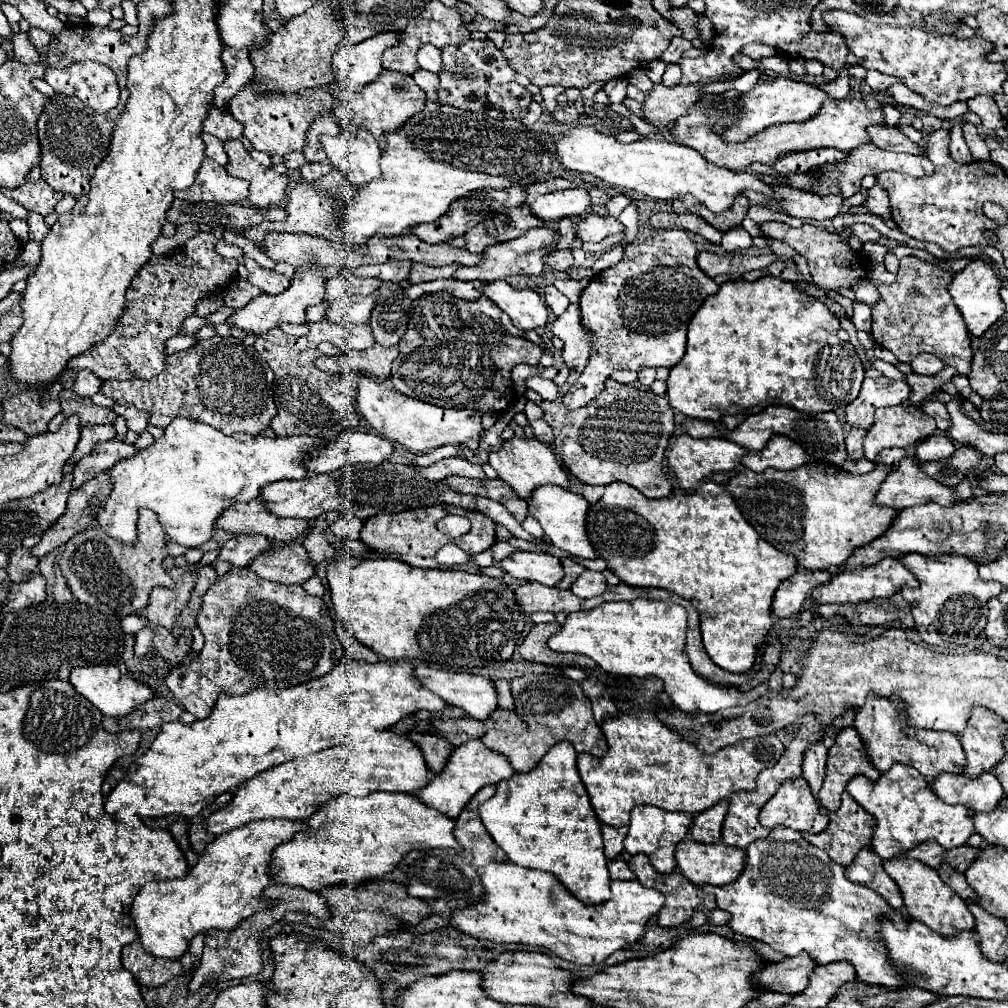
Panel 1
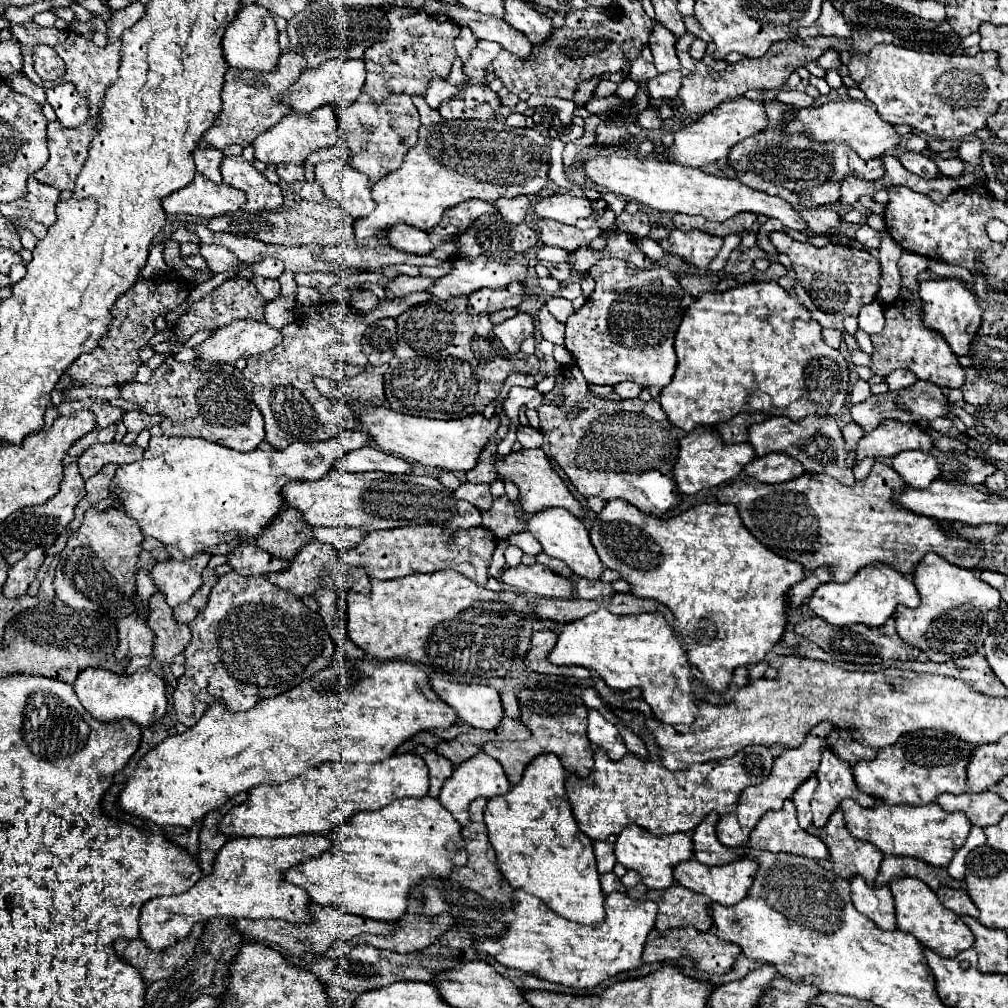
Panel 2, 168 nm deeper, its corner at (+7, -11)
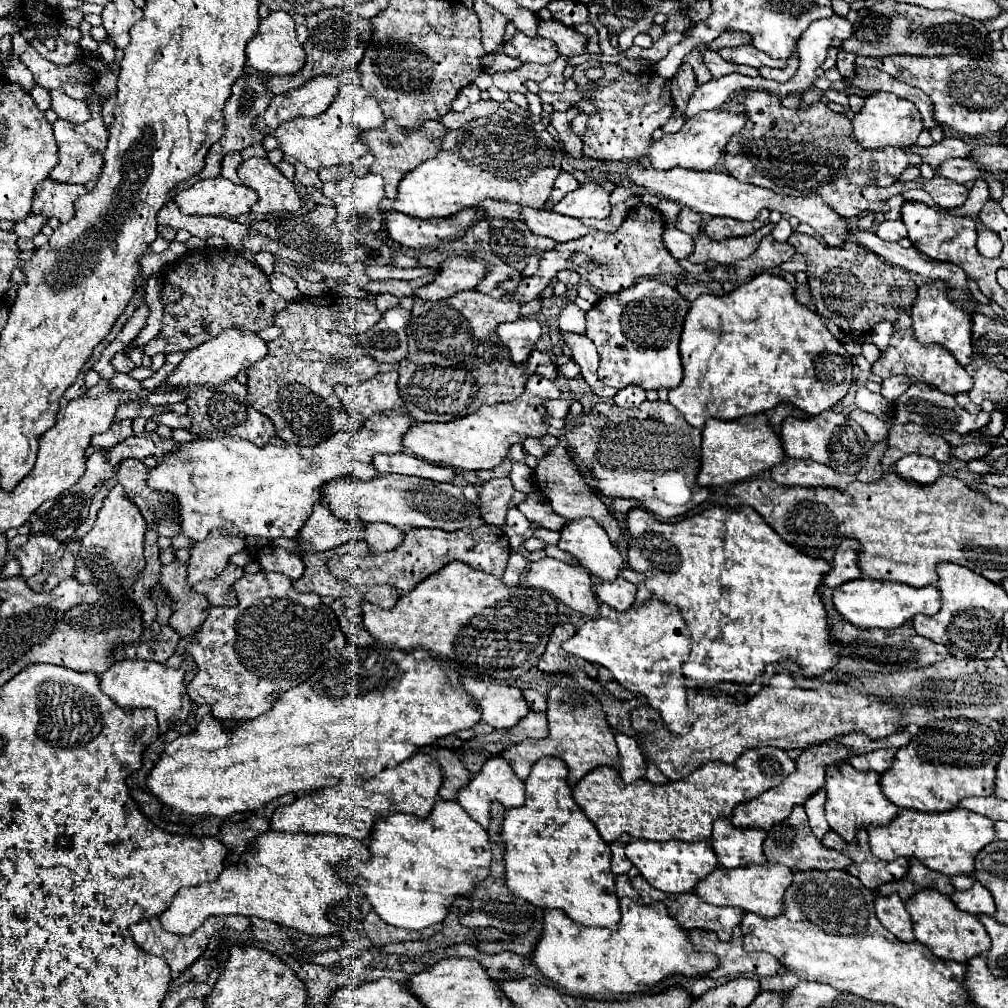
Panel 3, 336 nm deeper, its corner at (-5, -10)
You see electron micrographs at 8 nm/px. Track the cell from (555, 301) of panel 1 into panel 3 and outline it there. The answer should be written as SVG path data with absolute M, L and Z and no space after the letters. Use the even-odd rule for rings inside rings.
M563 334L563 342L569 344L569 348L573 350L573 360L580 366L581 375L591 390L601 398L613 398L617 394L617 390L609 388L601 380L597 380L600 357L593 342L581 334Z

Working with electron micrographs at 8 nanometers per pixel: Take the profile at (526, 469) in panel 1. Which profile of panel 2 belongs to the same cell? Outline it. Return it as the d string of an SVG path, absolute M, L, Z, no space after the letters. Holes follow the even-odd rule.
M521 449L519 453L509 453L503 459L495 461L495 471L501 481L511 481L519 489L519 503L527 515L533 515L535 511L549 509L549 507L563 507L571 511L575 517L583 517L585 509L581 503L571 495L563 479L553 471L553 467L547 461L547 455L543 449Z

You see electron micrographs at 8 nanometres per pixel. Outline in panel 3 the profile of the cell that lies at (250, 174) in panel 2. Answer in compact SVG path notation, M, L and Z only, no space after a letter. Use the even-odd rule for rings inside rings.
M267 158L245 160L239 168L239 178L259 194L259 202L251 208L255 214L273 214L283 210L293 212L301 208L293 182L289 182Z

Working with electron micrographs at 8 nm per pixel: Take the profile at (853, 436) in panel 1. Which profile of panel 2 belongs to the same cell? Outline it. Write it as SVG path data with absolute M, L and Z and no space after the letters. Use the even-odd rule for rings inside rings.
M849 423L847 427L843 427L843 439L847 441L847 445L851 445L849 451L855 451L855 445L857 445L857 441L859 441L861 437L863 437L863 431L857 429L855 423Z

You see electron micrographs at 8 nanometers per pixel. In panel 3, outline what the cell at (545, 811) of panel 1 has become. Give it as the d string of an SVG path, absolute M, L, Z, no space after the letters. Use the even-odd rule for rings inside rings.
M547 756L533 764L531 774L525 784L525 806L507 808L503 822L505 840L505 868L507 868L507 888L539 908L559 908L571 920L583 926L599 926L617 930L621 920L619 898L615 894L615 876L611 872L611 850L609 844L599 836L597 828L585 818L585 812L575 804L571 788L567 786L567 766L563 760Z

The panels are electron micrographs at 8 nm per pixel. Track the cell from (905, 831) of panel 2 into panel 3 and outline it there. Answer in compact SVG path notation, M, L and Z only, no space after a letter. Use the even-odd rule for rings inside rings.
M903 808L899 810L899 816L889 826L881 826L881 828L871 826L867 828L867 832L869 832L871 852L879 860L893 862L897 858L917 858L927 868L943 872L947 876L955 876L955 874L971 876L975 870L975 854L979 854L981 848L985 848L989 842L997 838L993 820L963 808L951 812L939 812L939 814L915 812Z

